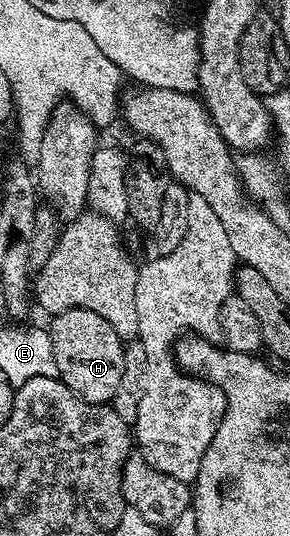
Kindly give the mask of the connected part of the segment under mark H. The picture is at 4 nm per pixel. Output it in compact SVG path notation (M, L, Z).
M82 308L57 314L51 322L54 364L60 381L87 402L111 403L112 397L118 392L118 384L122 384L125 339L120 338L118 332L114 332L114 328L110 328L110 324L98 316L98 312Z

